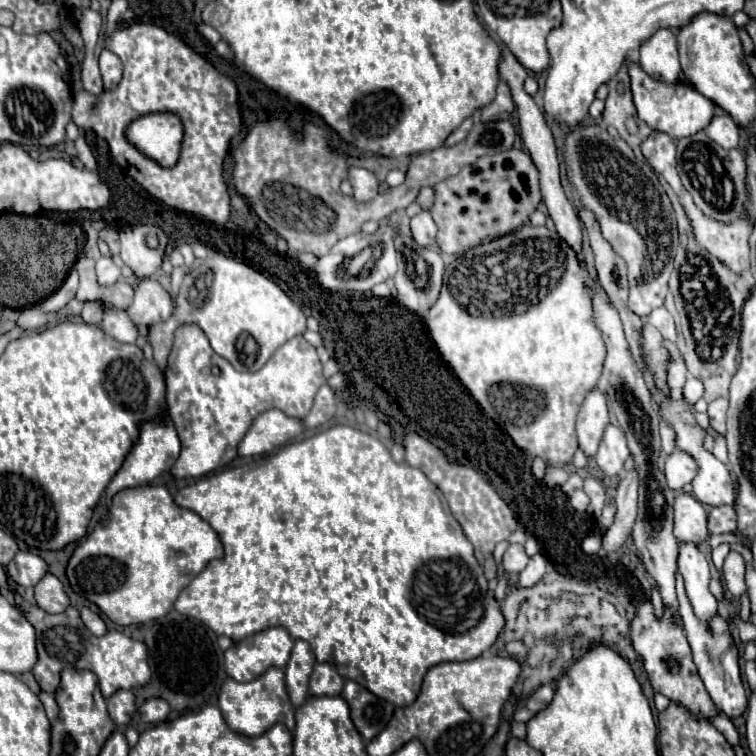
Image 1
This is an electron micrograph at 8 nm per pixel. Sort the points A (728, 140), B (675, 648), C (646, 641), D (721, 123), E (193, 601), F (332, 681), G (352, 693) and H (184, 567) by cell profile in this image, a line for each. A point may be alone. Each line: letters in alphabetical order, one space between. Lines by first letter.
A D
B C
E
F
G
H

